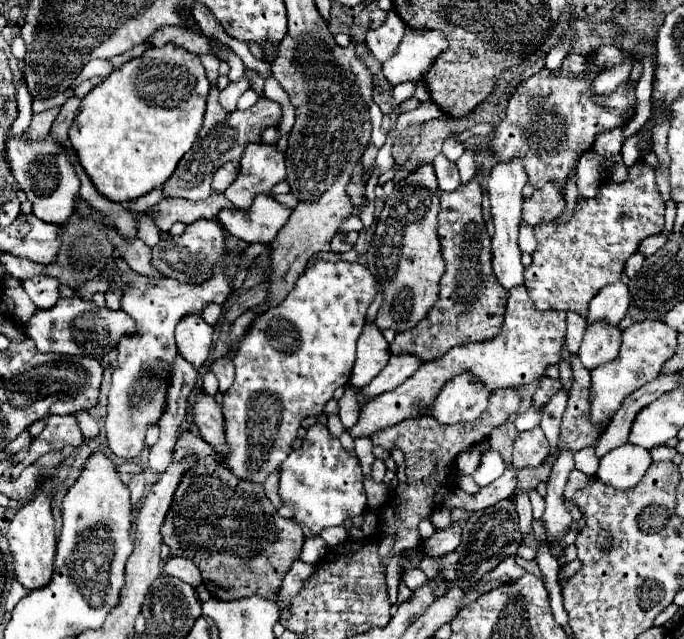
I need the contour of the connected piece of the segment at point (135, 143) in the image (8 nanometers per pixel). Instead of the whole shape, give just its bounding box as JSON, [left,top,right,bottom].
[68,43,210,201]

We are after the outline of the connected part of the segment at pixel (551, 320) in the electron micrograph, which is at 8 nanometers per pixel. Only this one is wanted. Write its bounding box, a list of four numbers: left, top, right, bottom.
[350,285,566,437]

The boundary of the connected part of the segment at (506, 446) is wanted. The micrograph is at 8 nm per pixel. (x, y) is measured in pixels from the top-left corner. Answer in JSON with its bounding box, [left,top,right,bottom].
[488,421,518,467]

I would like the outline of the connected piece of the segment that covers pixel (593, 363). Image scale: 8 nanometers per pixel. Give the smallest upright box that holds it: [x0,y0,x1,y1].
[578,323,620,371]

